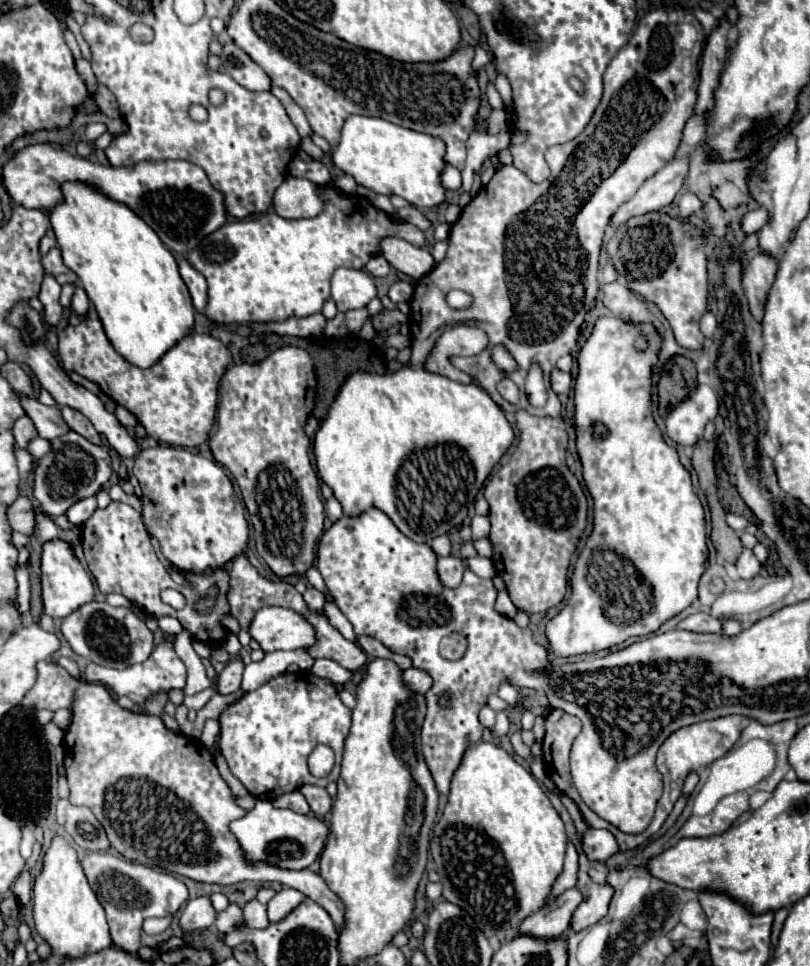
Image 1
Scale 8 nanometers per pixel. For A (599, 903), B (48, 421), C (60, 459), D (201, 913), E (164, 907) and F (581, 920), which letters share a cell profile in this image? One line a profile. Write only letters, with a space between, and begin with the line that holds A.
A F
B
C
D
E

